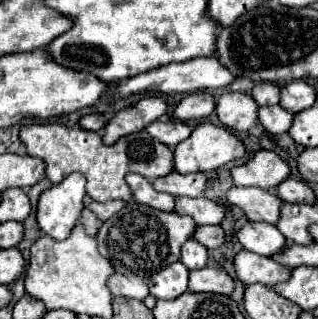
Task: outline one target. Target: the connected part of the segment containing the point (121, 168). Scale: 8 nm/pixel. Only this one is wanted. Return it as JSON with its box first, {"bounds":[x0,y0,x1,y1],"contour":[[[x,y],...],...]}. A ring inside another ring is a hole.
{"bounds":[19,124,173,202],"contour":[[[27,124],[21,126],[19,132],[21,144],[27,148],[29,156],[41,158],[45,162],[45,176],[57,184],[71,172],[81,172],[87,178],[87,196],[91,196],[95,202],[107,202],[107,200],[131,200],[129,186],[125,184],[127,172],[163,172],[163,174],[141,174],[149,180],[155,180],[157,176],[165,176],[173,172],[173,152],[169,146],[161,144],[159,140],[151,138],[145,130],[123,136],[113,146],[105,146],[101,142],[99,132],[89,132],[81,128],[67,128],[63,124]]]}

